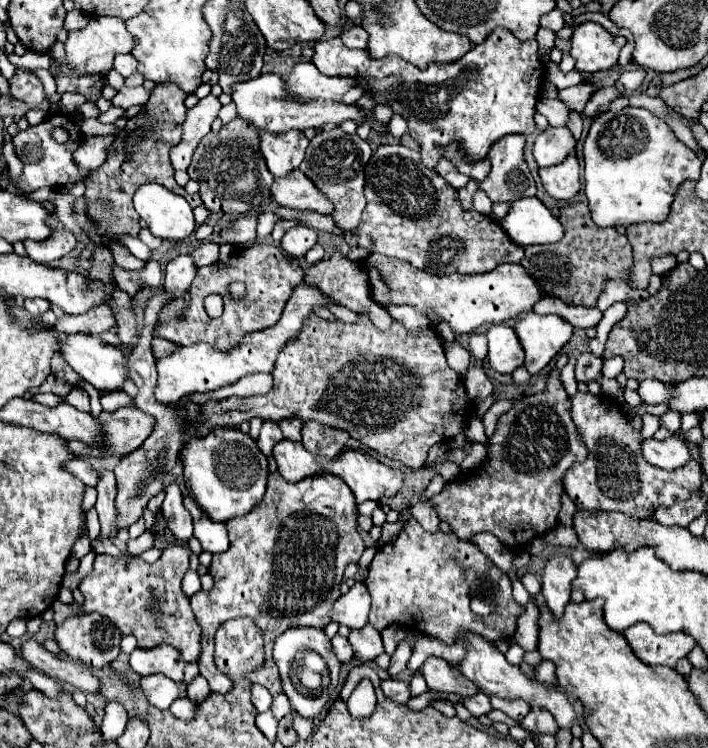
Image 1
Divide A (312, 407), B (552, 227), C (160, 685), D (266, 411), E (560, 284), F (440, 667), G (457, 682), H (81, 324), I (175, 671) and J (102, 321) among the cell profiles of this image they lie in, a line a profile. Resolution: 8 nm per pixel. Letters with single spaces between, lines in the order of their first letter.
A D
B
C
E
F G
H J
I

